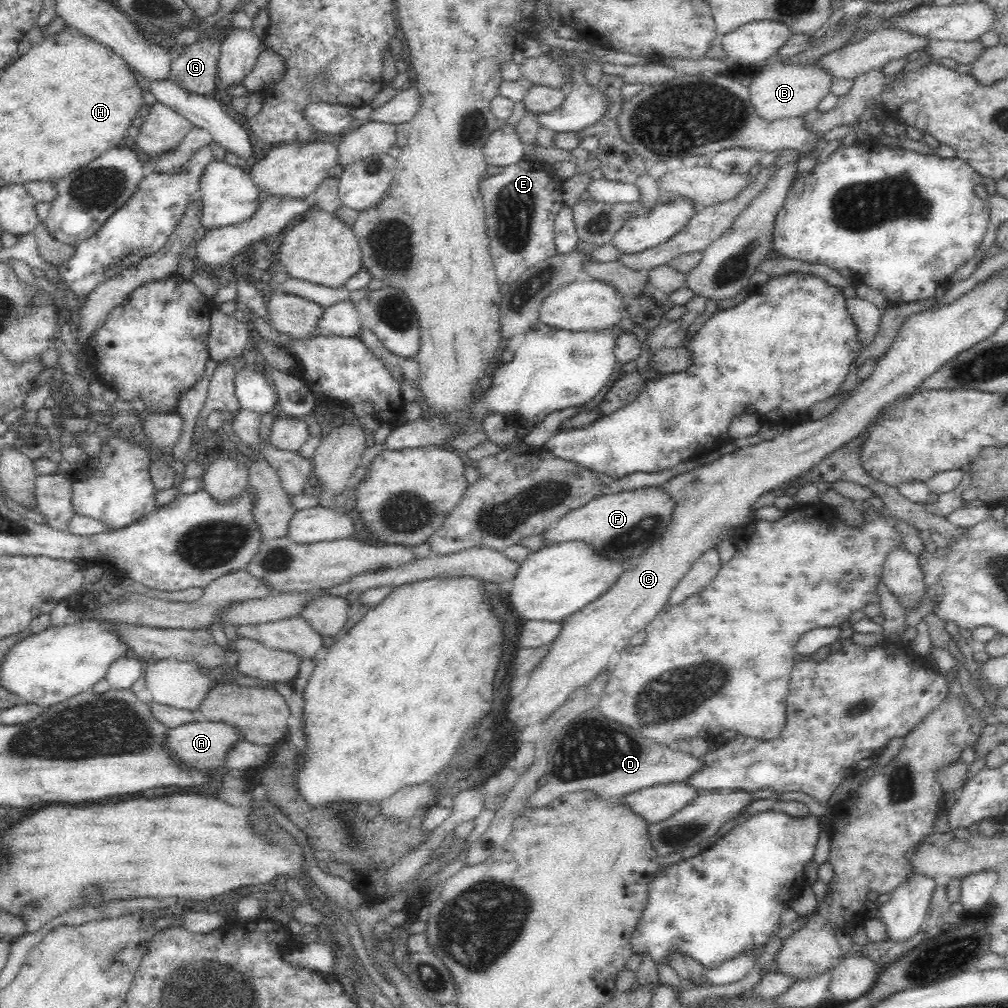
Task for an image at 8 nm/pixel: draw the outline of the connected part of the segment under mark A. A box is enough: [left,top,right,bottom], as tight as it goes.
[165,722,241,770]

